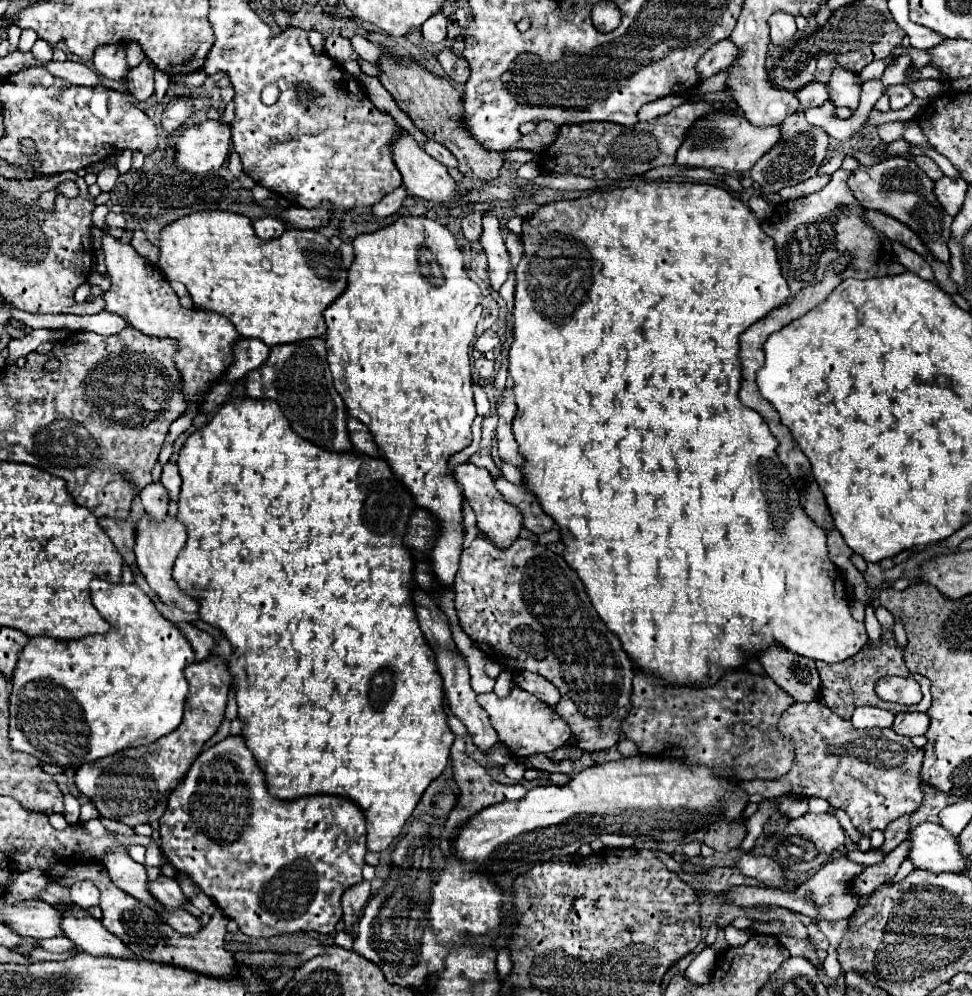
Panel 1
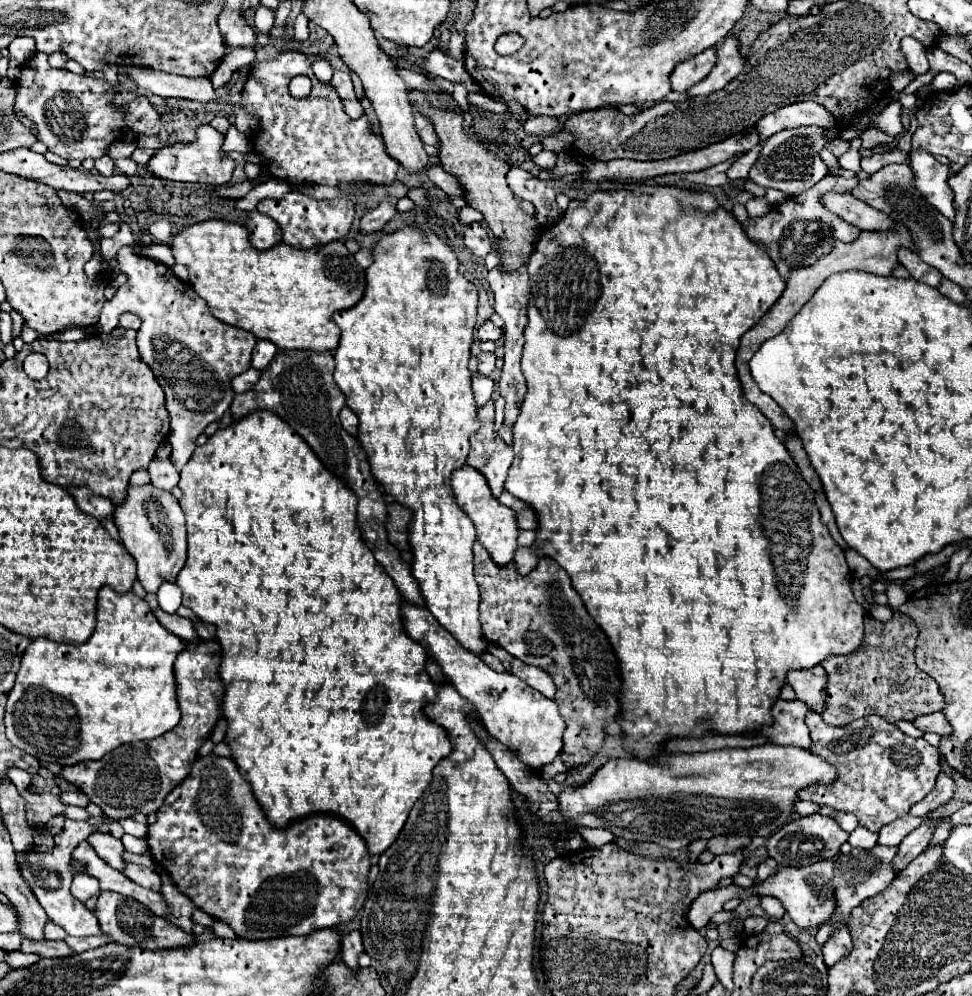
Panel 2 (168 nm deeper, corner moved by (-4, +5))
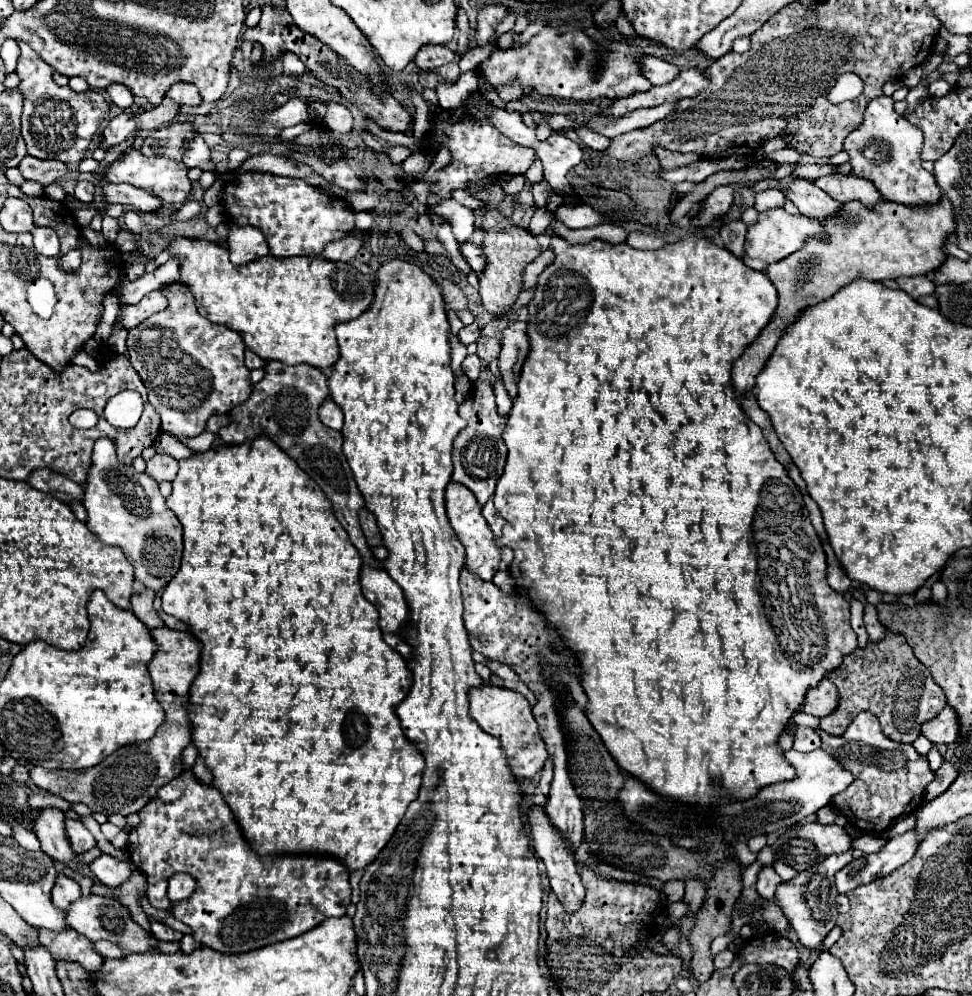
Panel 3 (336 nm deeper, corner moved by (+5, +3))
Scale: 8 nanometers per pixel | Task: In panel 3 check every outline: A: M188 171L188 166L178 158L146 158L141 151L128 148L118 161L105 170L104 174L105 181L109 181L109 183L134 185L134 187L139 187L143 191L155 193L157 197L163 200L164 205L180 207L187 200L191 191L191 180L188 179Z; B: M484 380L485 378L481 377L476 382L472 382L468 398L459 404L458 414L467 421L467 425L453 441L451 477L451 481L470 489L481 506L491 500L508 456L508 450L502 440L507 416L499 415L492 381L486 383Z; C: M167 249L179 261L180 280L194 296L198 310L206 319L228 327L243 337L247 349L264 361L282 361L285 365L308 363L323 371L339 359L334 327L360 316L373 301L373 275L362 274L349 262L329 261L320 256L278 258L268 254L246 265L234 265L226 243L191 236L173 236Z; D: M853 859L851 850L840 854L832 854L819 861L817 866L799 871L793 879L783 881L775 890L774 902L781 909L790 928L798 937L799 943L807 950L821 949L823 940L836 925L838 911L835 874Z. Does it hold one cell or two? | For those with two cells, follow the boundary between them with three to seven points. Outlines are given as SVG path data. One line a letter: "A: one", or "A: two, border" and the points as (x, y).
A: one
B: one
C: one
D: one

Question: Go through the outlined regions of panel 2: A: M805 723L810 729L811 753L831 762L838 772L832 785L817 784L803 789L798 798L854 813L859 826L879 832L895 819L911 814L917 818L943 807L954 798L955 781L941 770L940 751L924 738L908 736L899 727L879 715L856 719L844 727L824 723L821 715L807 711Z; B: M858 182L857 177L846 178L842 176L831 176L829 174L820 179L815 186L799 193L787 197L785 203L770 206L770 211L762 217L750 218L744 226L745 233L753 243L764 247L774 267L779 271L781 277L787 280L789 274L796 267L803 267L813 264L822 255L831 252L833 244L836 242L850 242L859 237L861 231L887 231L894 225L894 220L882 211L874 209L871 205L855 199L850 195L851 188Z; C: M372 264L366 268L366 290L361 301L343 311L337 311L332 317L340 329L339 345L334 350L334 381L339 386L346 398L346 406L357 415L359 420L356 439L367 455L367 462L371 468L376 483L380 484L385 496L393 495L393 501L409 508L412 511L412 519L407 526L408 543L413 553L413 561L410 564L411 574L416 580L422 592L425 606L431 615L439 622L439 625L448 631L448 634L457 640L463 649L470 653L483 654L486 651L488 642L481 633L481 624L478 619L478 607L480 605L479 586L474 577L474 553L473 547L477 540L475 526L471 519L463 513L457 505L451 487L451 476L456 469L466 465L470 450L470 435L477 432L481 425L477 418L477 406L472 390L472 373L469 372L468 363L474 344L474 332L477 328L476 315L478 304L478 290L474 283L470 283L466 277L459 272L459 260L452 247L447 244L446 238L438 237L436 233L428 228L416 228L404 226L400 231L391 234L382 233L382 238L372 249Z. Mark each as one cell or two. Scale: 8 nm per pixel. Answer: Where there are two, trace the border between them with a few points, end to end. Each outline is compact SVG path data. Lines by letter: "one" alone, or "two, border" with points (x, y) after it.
A: two, border (941, 771), (936, 776), (932, 789), (909, 810), (910, 813)
B: two, border (849, 193), (828, 190), (819, 200), (829, 210), (861, 230)
C: one

